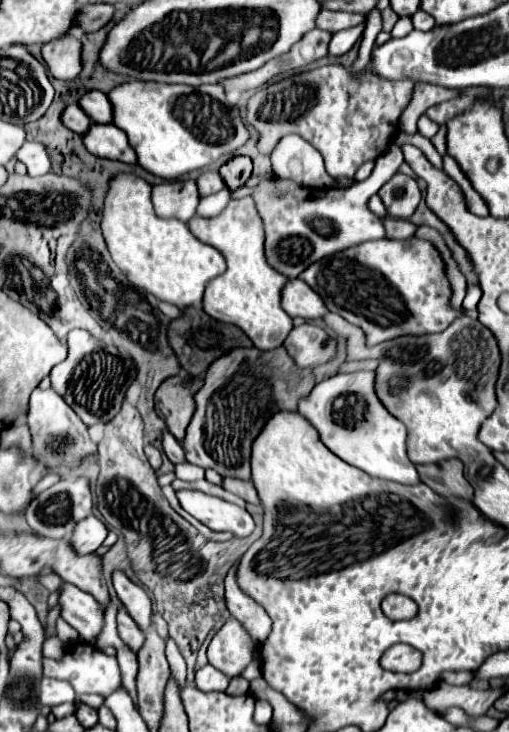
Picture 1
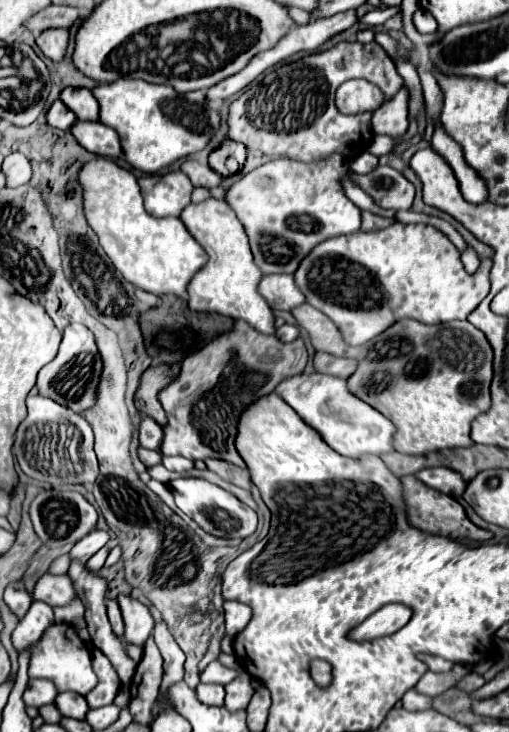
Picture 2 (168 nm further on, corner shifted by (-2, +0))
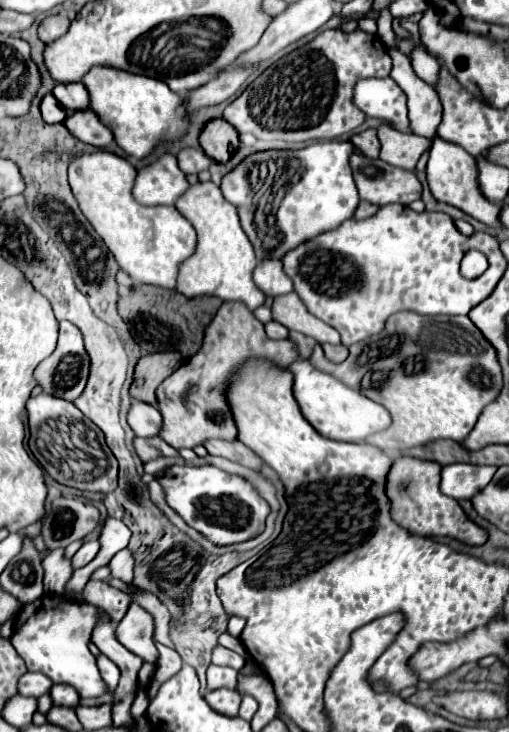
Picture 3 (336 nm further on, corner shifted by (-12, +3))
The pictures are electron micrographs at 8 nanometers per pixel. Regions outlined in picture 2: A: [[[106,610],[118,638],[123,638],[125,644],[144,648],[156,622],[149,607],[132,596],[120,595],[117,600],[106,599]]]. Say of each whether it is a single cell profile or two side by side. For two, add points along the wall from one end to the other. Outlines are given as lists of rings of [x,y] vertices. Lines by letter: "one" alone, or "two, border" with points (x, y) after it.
A: two, border (117, 600), (123, 625), (123, 637)

